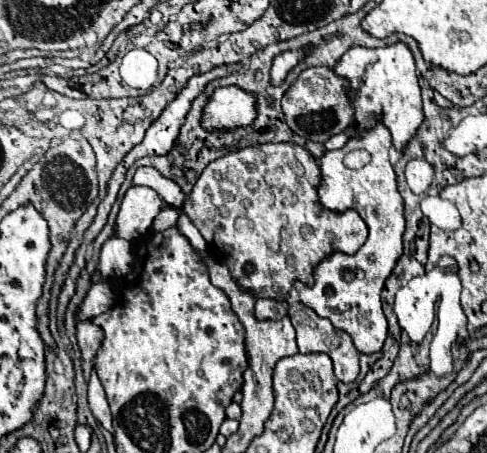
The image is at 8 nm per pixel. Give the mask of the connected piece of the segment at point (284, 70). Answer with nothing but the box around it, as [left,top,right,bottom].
[271,45,311,85]

